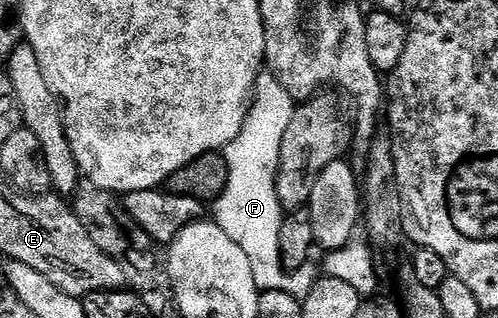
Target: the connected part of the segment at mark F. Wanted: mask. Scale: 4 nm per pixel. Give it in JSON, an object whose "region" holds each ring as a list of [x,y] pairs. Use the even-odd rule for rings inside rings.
{"region":[[[266,69],[260,70],[245,125],[241,125],[241,133],[237,133],[237,137],[225,148],[227,187],[223,190],[223,196],[213,204],[213,219],[221,229],[225,229],[225,233],[229,233],[229,237],[233,237],[233,241],[237,241],[237,245],[241,245],[241,249],[245,249],[245,257],[249,257],[253,265],[253,277],[260,292],[284,291],[302,301],[313,289],[317,267],[311,261],[292,271],[283,266],[279,234],[285,212],[275,188],[281,141],[285,138],[285,129],[289,129],[289,121],[293,121],[296,106],[296,101],[291,99],[274,76]]]}

